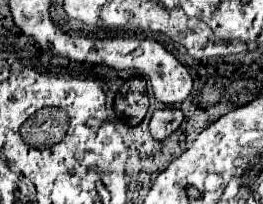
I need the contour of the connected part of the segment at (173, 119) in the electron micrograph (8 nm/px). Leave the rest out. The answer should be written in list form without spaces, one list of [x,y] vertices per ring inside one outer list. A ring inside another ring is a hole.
[[[164,108],[164,110],[154,110],[152,120],[150,120],[150,134],[156,140],[168,138],[172,132],[178,130],[182,124],[182,112],[178,108]]]

